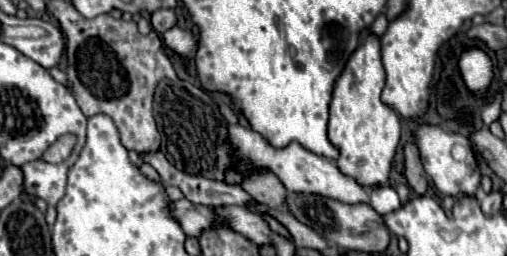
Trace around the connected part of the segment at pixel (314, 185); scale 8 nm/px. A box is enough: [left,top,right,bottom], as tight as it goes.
[225,125,369,205]

